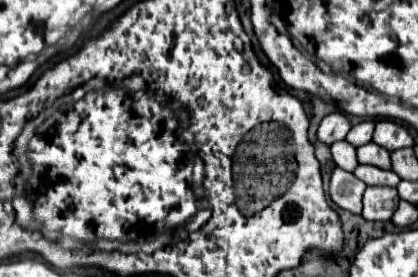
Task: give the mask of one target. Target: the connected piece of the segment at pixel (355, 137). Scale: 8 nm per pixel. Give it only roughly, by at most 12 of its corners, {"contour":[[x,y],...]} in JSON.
{"contour":[[363,120],[349,130],[345,140],[359,148],[371,140],[375,122]]}

